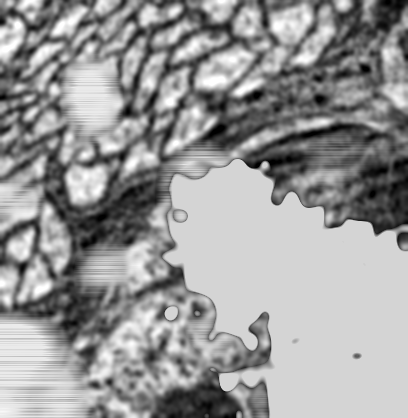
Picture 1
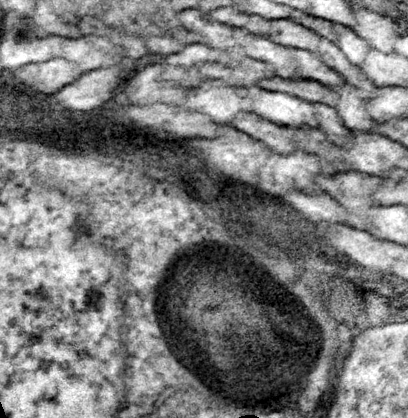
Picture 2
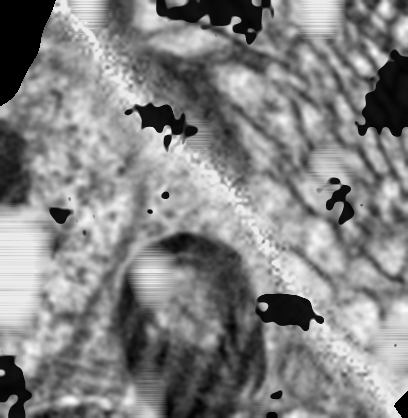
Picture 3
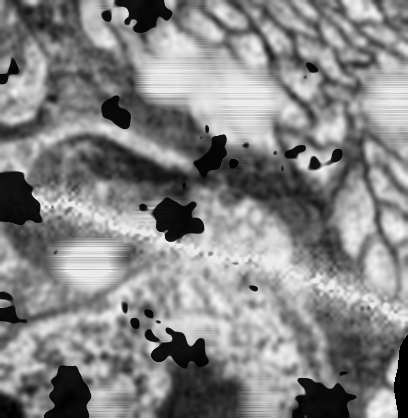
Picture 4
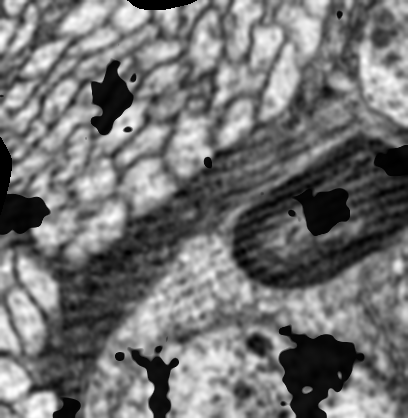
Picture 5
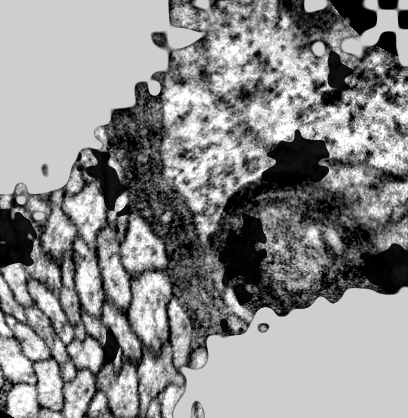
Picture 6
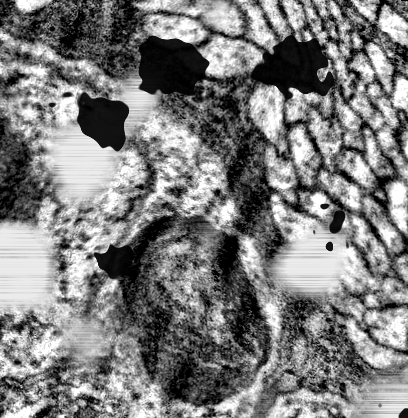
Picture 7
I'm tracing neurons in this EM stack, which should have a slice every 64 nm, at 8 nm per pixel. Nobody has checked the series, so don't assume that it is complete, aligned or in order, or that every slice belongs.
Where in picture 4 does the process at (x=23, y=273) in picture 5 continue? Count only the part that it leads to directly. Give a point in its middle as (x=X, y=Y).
(x=353, y=214)

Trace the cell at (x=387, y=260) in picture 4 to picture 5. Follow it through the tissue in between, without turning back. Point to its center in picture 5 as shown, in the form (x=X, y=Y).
(x=29, y=322)

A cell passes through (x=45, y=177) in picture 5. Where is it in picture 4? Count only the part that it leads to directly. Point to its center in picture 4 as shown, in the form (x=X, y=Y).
(x=329, y=126)

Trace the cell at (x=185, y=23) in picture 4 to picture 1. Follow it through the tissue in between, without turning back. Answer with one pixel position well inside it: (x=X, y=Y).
(x=210, y=39)

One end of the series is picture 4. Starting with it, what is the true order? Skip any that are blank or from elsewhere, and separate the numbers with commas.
4, 7, 1, 3, 6, 2, 5

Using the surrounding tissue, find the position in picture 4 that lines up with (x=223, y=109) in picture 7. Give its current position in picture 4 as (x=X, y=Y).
(x=315, y=217)

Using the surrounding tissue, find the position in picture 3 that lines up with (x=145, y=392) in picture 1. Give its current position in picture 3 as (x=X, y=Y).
(x=36, y=118)

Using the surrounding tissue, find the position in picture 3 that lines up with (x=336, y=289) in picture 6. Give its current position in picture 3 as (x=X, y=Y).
(x=187, y=369)

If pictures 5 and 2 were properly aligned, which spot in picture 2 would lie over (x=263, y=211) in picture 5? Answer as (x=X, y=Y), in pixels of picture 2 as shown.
(x=230, y=266)

